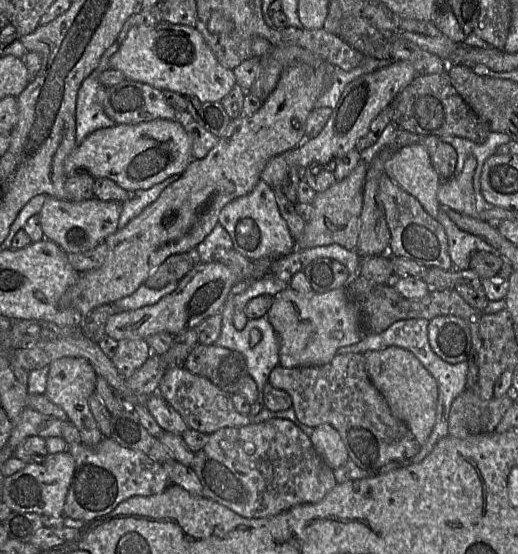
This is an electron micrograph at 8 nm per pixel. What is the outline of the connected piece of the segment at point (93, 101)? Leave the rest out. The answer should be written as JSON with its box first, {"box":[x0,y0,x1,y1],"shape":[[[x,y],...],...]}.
{"box":[76,40,118,146],"shape":[[[116,40],[102,55],[97,68],[87,77],[78,90],[76,101],[76,146],[96,130],[112,127],[115,122],[109,118],[103,108],[105,89],[99,75],[110,69],[110,58],[118,51]]]}

